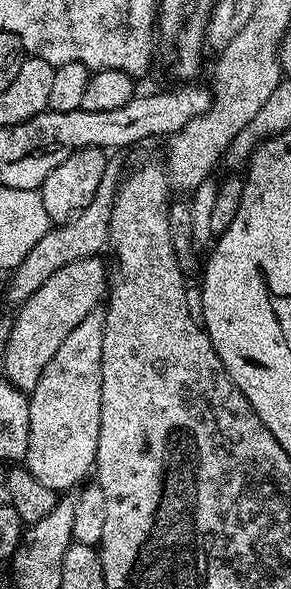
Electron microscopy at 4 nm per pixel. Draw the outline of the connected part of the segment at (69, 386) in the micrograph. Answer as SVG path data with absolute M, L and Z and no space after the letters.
M92 310L90 314L61 342L57 354L37 380L37 386L29 394L29 450L25 466L37 482L49 486L57 494L66 493L74 484L82 485L95 466L97 438L101 430L101 338L103 337L103 312Z

